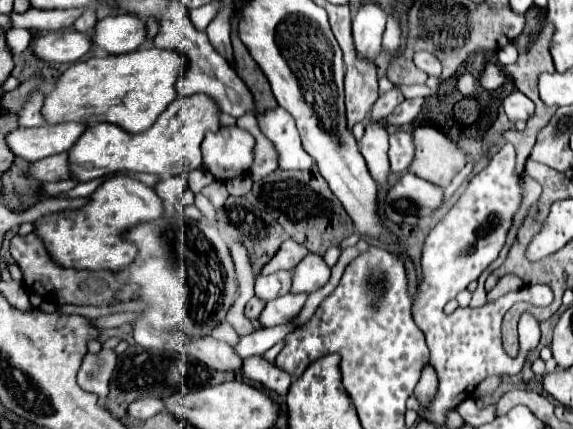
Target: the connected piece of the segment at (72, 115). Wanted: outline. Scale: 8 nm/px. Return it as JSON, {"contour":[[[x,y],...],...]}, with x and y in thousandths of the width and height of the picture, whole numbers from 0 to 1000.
{"contour":[[[244,112],[227,126],[192,126],[185,135],[154,135],[126,149],[98,191],[98,205],[77,228],[73,266],[84,289],[101,284],[140,284],[150,294],[164,294],[171,284],[192,284],[223,308],[251,308],[269,289],[269,280],[311,228],[311,210],[304,196],[311,177],[318,177],[325,159],[325,131],[283,112]]]}

